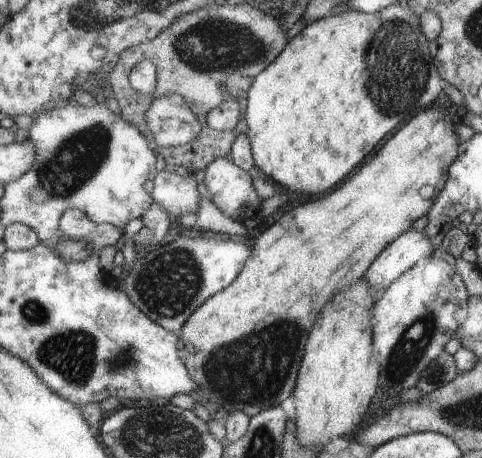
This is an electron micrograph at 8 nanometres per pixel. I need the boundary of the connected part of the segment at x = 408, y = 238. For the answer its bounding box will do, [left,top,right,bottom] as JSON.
[364,230,435,301]

